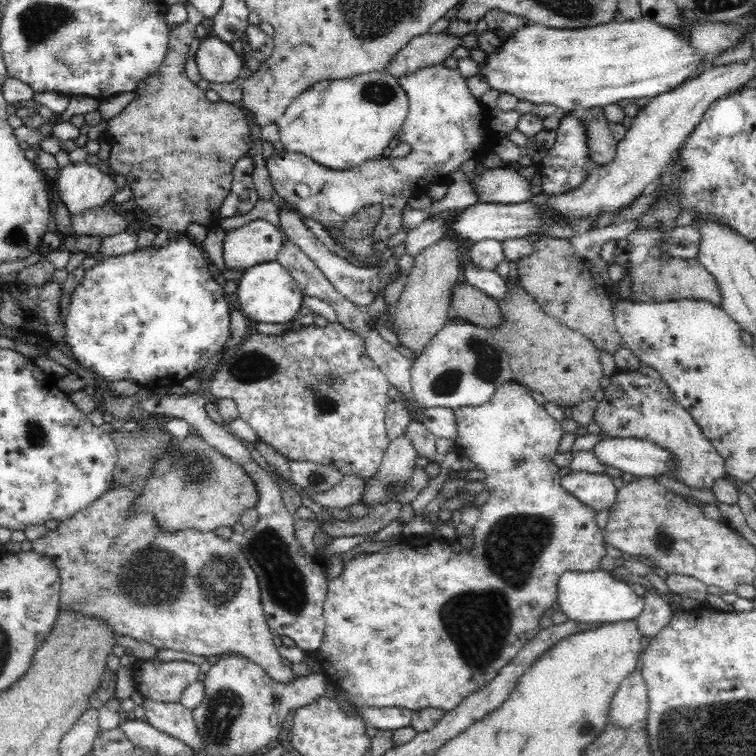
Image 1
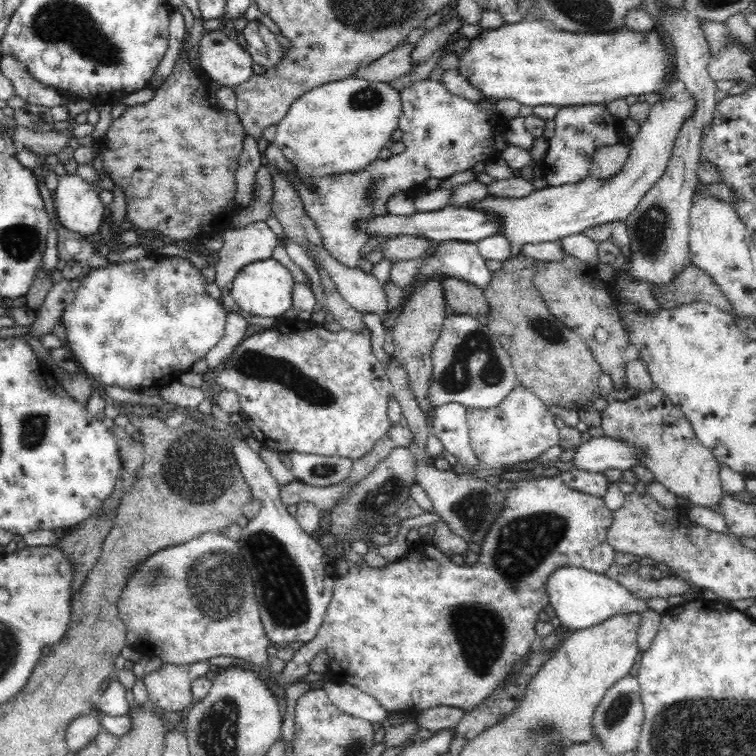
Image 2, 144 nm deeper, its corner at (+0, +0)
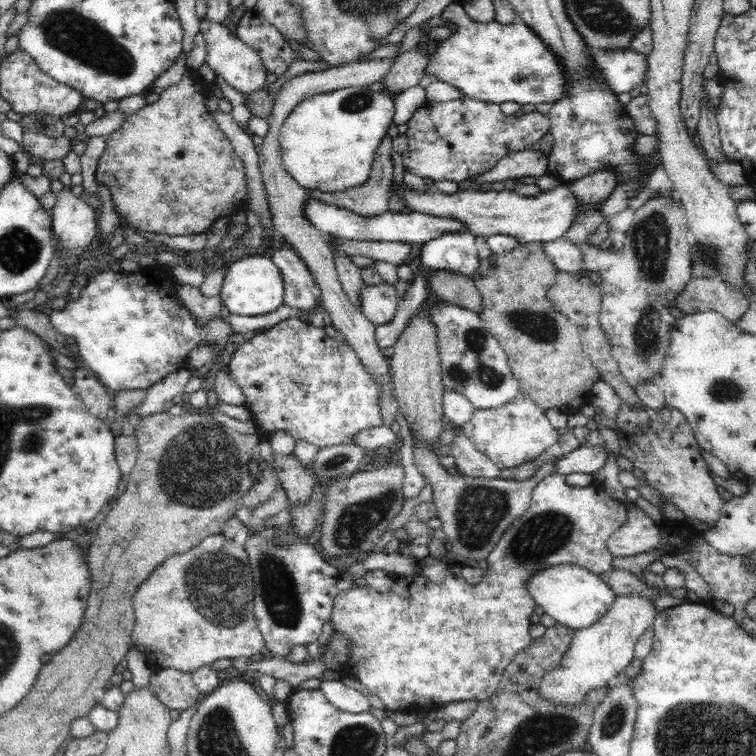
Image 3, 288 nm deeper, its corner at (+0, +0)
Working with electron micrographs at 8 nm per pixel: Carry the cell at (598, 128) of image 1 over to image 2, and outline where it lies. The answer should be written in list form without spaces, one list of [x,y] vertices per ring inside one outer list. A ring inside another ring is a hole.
[[[614,144],[614,146],[598,148],[592,158],[592,166],[588,174],[594,180],[608,180],[624,168],[628,156],[630,156],[630,144]]]

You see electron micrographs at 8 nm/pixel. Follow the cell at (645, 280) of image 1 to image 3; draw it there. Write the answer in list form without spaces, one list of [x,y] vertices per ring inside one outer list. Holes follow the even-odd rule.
[[[720,276],[692,278],[684,292],[680,292],[680,296],[674,300],[674,306],[686,314],[712,310],[726,316],[732,324],[738,324],[738,320],[750,308],[750,296],[726,284]]]

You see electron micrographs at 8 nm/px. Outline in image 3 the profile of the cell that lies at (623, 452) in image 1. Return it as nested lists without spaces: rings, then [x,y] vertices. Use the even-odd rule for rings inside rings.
[[[580,446],[574,452],[568,452],[568,456],[562,456],[554,462],[554,476],[566,478],[568,474],[592,474],[592,472],[600,472],[600,468],[606,464],[608,456],[602,452],[602,446],[598,448],[584,448]]]

